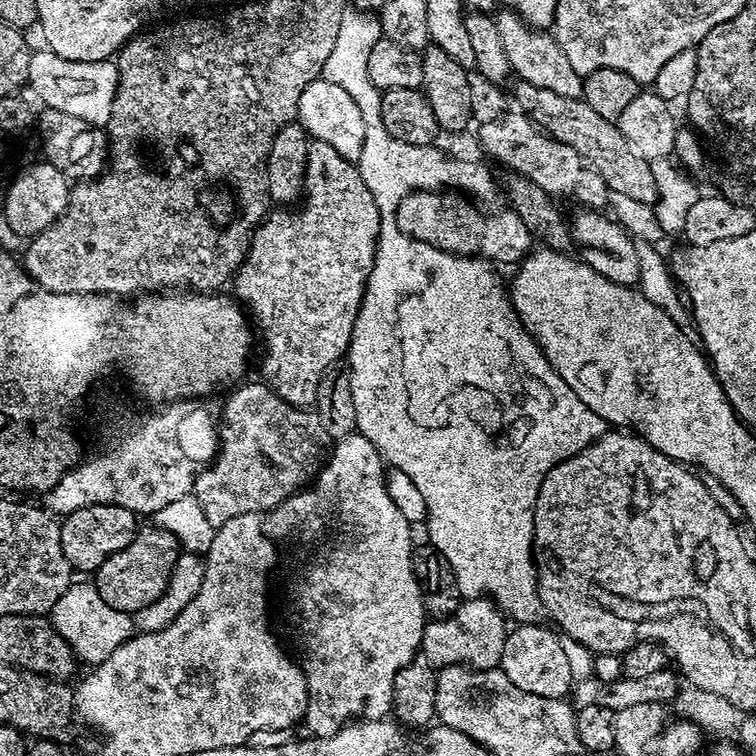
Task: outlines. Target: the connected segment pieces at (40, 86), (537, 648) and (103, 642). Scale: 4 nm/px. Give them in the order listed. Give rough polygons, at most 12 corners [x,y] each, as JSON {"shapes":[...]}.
{"shapes":[[[33,51],[27,83],[47,108],[105,127],[115,61]],[[543,623],[505,638],[498,668],[530,694],[574,687],[564,640]],[[73,582],[52,625],[77,661],[106,662],[120,644],[122,613],[95,583]]]}

